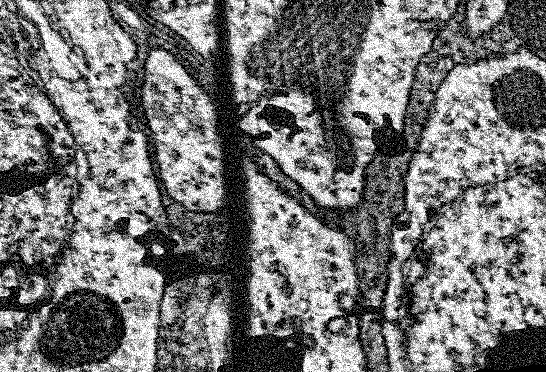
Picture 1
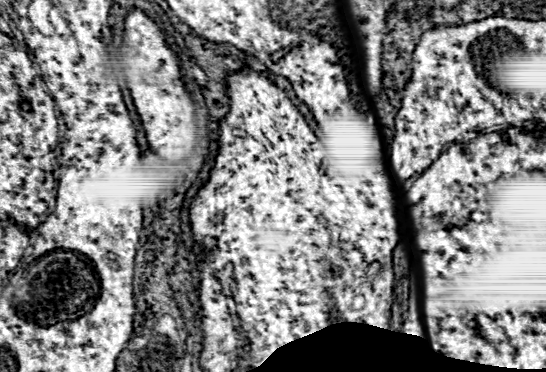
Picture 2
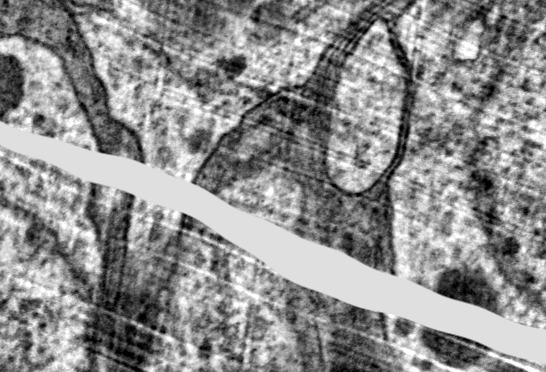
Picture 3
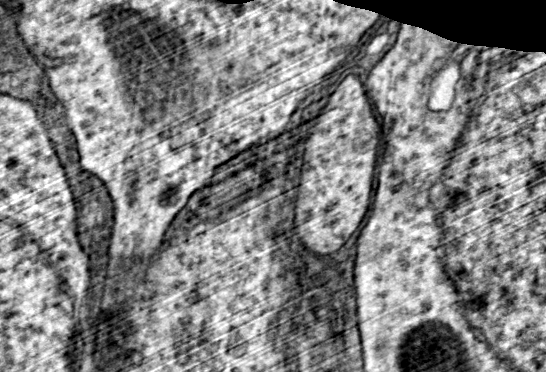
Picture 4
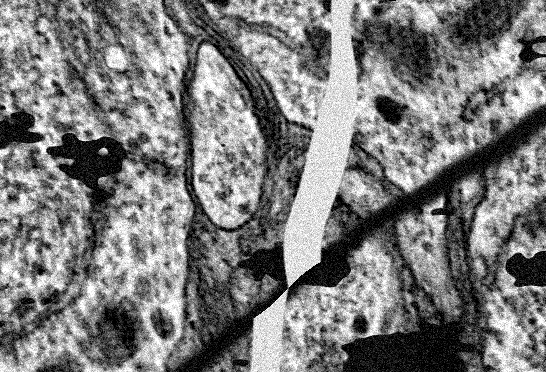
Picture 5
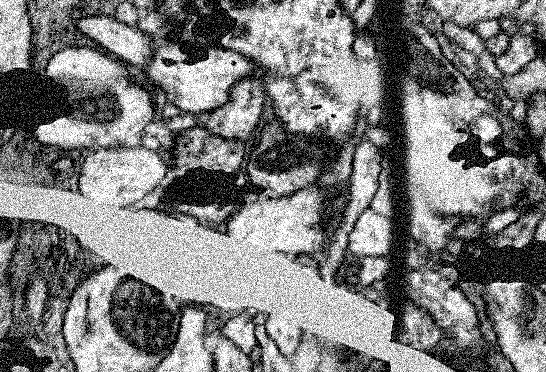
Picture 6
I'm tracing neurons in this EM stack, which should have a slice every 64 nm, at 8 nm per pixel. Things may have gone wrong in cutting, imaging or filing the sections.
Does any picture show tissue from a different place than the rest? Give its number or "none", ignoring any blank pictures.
6

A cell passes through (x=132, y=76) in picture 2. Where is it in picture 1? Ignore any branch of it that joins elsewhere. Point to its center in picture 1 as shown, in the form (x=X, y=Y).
(x=191, y=153)

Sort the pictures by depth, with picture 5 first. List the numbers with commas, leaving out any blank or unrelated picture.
5, 3, 4, 1, 2

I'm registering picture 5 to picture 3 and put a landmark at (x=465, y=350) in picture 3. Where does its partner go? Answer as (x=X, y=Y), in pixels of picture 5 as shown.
(x=102, y=351)

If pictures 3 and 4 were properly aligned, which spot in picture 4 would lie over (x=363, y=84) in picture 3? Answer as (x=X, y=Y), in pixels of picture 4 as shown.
(x=334, y=140)

